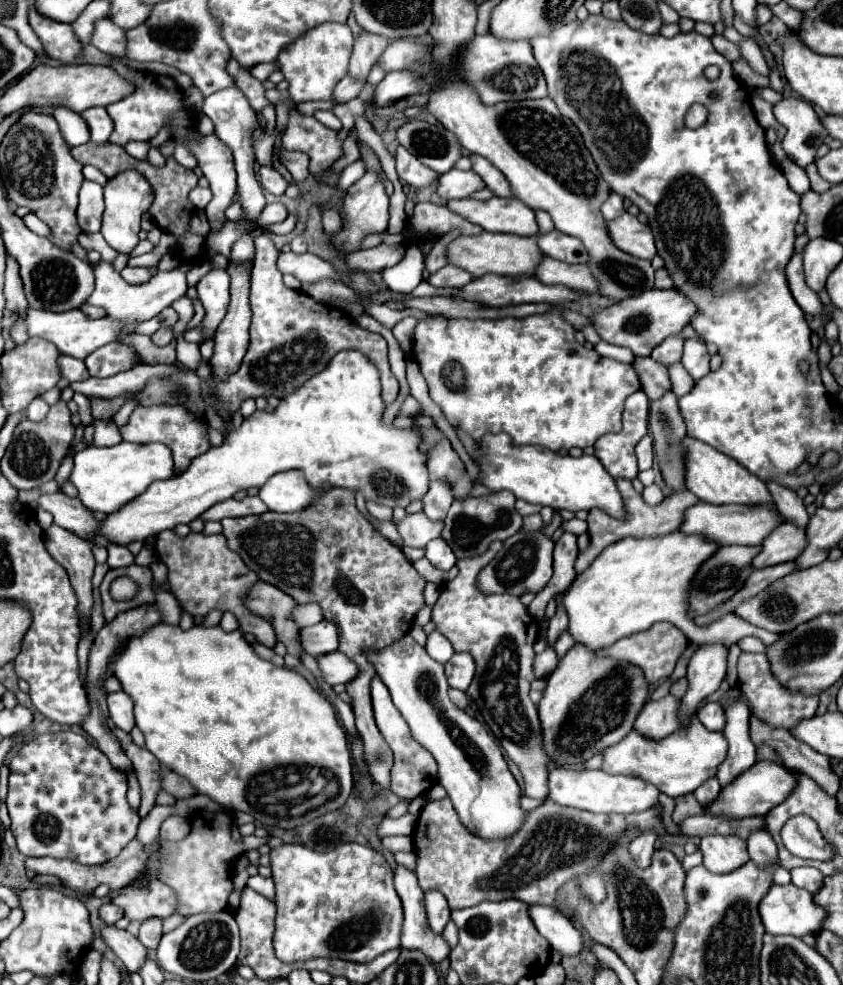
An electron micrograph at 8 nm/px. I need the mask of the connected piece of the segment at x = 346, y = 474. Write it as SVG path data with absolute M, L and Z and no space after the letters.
M341 351L319 375L311 377L307 385L285 397L273 413L255 411L249 419L243 421L239 429L229 429L227 423L213 409L209 409L207 421L213 429L225 433L223 445L211 447L207 453L195 457L181 475L151 483L145 493L125 503L115 513L109 513L101 521L97 533L111 543L145 541L147 537L153 537L165 529L175 529L175 525L179 523L191 523L215 503L233 497L239 489L247 491L249 487L263 487L269 477L289 469L301 469L313 487L331 483L333 487L347 487L353 491L361 489L365 499L389 507L407 507L413 499L423 499L429 489L425 457L419 451L421 439L415 425L407 431L399 431L393 425L381 425L383 409L385 405L381 401L381 385L375 365L371 365L371 361L359 351Z

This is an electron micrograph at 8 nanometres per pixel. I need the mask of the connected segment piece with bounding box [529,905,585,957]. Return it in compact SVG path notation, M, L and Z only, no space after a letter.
M531 905L529 913L537 931L559 955L575 957L585 949L581 931L563 913L545 905Z

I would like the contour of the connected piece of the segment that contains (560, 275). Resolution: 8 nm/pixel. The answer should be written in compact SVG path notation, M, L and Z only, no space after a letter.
M547 257L541 261L535 277L545 285L563 285L571 291L587 295L599 293L599 281L591 277L591 269L587 269L587 265L567 265L563 261Z

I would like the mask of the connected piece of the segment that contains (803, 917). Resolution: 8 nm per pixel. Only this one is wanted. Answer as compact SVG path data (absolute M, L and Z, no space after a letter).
M771 885L769 893L759 903L759 913L765 925L765 931L771 935L817 935L823 929L827 913L821 905L813 903L813 895L795 887L795 885Z

